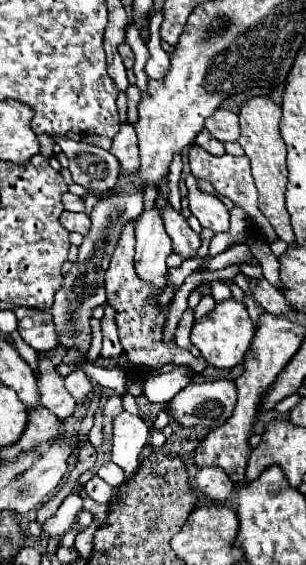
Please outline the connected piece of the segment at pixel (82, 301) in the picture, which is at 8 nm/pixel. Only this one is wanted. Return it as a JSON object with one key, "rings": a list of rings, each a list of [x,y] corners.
{"rings":[[[116,195],[110,199],[100,199],[98,205],[94,207],[90,219],[92,219],[92,229],[84,237],[84,243],[80,245],[78,259],[72,263],[70,273],[64,277],[62,287],[58,289],[52,305],[52,315],[54,315],[54,325],[58,331],[58,341],[62,347],[82,347],[82,351],[88,351],[88,345],[92,341],[90,335],[90,317],[92,309],[96,305],[106,303],[106,293],[104,293],[104,273],[110,263],[110,255],[114,251],[114,243],[118,241],[118,231],[128,223],[130,219],[136,219],[144,207],[142,207],[144,195]]]}

